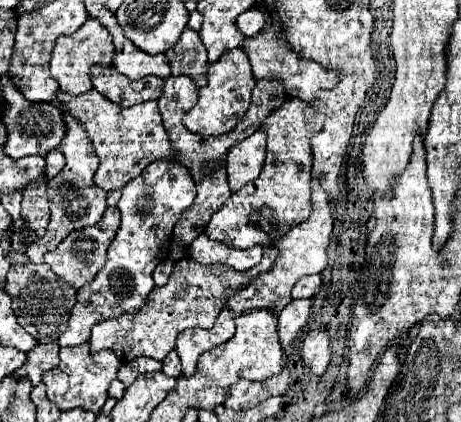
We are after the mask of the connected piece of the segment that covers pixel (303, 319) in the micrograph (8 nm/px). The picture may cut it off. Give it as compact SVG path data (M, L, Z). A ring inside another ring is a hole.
M293 300L279 312L279 338L281 346L291 346L297 332L307 324L311 300Z

